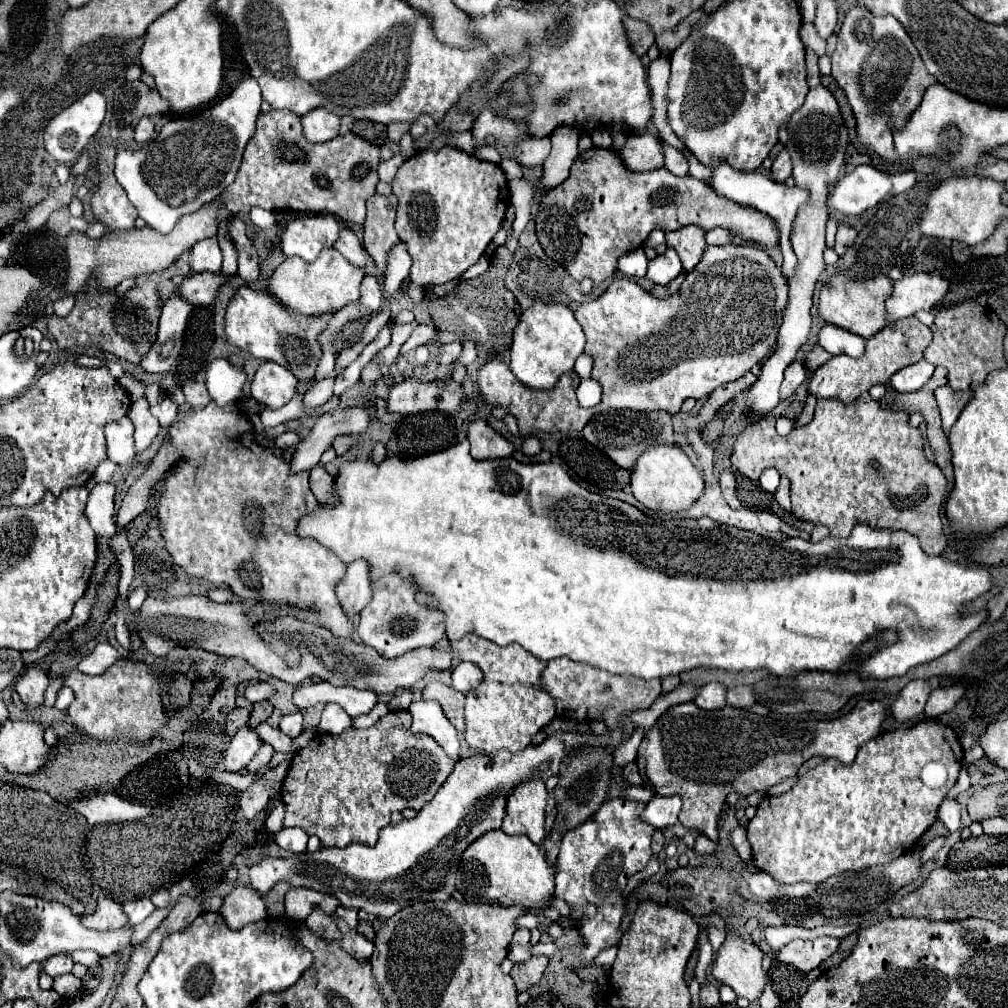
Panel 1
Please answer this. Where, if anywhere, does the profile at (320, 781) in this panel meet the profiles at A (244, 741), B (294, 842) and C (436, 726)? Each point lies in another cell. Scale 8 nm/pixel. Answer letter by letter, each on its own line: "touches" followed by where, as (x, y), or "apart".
A: apart
B: touches (298, 827)
C: touches (429, 735)

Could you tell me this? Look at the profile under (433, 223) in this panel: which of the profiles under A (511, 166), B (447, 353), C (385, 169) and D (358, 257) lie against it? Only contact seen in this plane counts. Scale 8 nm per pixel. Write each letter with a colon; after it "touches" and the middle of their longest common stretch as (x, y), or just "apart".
A: touches (503, 172)
B: apart
C: touches (396, 170)
D: apart

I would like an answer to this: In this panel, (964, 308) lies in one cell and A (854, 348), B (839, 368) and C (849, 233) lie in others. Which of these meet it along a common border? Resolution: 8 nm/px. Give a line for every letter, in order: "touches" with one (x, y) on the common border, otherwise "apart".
A: apart
B: touches (929, 343)
C: apart

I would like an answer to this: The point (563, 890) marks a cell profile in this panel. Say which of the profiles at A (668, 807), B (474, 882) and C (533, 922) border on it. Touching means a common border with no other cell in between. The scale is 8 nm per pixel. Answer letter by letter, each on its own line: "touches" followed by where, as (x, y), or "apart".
A: touches (645, 821)
B: touches (555, 879)
C: apart

